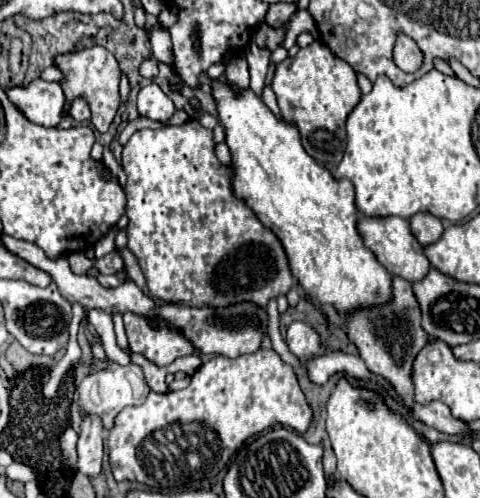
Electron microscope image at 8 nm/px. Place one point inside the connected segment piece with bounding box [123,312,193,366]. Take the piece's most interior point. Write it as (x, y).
(161, 346)

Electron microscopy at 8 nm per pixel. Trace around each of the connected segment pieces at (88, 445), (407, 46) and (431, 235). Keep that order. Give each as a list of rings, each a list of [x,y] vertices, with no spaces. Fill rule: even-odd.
[[[85,416],[81,420],[77,452],[79,452],[77,470],[89,478],[99,476],[103,460],[103,428],[97,416]]]
[[[399,32],[397,46],[395,46],[395,64],[405,72],[415,72],[421,66],[421,62],[423,62],[423,56],[417,44]]]
[[[417,212],[417,214],[413,214],[409,218],[409,224],[411,224],[413,236],[419,240],[421,246],[433,244],[443,234],[441,220],[437,216],[429,214],[429,212]]]

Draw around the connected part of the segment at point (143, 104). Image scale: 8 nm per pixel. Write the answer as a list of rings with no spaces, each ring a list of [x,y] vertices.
[[[153,82],[139,90],[137,94],[137,110],[141,116],[147,116],[151,120],[169,120],[175,112],[173,100]]]

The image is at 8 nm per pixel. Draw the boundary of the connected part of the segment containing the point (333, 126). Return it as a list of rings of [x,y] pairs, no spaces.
[[[315,40],[313,44],[301,48],[293,58],[285,58],[283,62],[279,62],[275,66],[275,76],[271,80],[271,88],[277,96],[281,116],[299,128],[303,148],[307,150],[307,154],[313,156],[319,164],[329,164],[329,162],[339,164],[339,160],[343,158],[345,146],[347,146],[345,120],[361,98],[355,70],[345,60],[339,60],[339,56],[335,56],[321,40]]]

